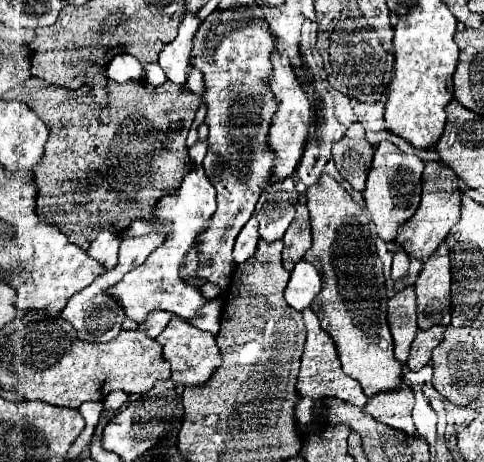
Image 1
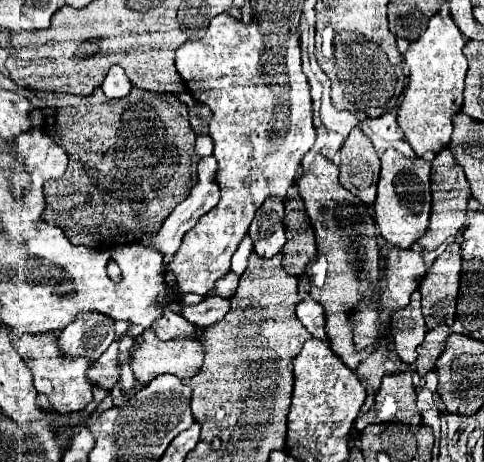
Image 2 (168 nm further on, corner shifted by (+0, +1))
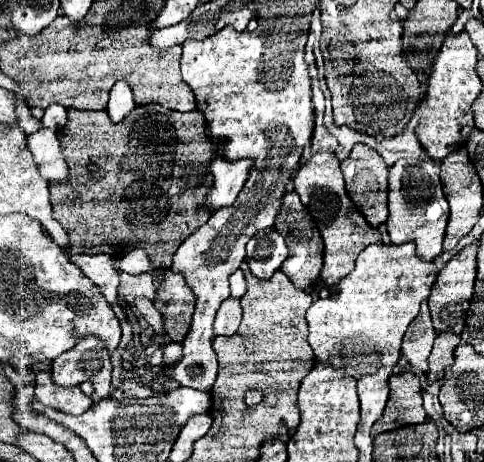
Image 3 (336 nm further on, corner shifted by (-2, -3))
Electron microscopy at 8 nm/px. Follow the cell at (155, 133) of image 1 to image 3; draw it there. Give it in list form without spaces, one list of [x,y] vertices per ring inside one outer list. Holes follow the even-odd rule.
[[[144,105],[136,107],[124,121],[112,123],[106,111],[68,109],[68,123],[60,127],[56,135],[70,167],[70,177],[66,183],[50,187],[50,199],[54,219],[68,233],[68,253],[108,253],[110,257],[122,257],[132,247],[144,247],[156,269],[168,269],[178,245],[210,217],[208,211],[202,211],[204,195],[212,185],[208,171],[212,147],[206,137],[204,115],[200,115],[200,111],[160,111],[160,105]]]

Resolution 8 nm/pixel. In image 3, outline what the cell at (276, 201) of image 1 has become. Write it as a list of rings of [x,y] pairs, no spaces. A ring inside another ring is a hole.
[[[272,227],[268,231],[258,231],[246,245],[246,261],[250,271],[260,279],[270,279],[282,261],[288,257],[288,247],[284,237]]]

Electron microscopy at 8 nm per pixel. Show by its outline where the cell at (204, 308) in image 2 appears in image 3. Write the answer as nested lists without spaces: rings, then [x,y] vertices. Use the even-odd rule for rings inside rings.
[[[228,297],[222,301],[216,319],[214,319],[214,333],[216,335],[234,335],[240,325],[240,301]]]

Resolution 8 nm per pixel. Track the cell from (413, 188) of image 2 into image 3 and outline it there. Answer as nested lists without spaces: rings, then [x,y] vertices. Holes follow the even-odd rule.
[[[398,159],[390,167],[388,175],[388,211],[386,227],[394,245],[408,243],[414,237],[416,251],[422,255],[422,259],[432,261],[442,253],[442,239],[448,221],[448,201],[442,193],[440,167],[436,163],[426,161],[420,165],[410,165],[406,159]]]

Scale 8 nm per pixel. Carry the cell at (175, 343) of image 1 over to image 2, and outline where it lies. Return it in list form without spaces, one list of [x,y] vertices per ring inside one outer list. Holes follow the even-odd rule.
[[[166,307],[162,317],[154,321],[154,333],[158,339],[168,341],[174,337],[182,337],[182,335],[192,335],[194,333],[194,325],[188,323],[180,313],[176,313],[172,307]]]

